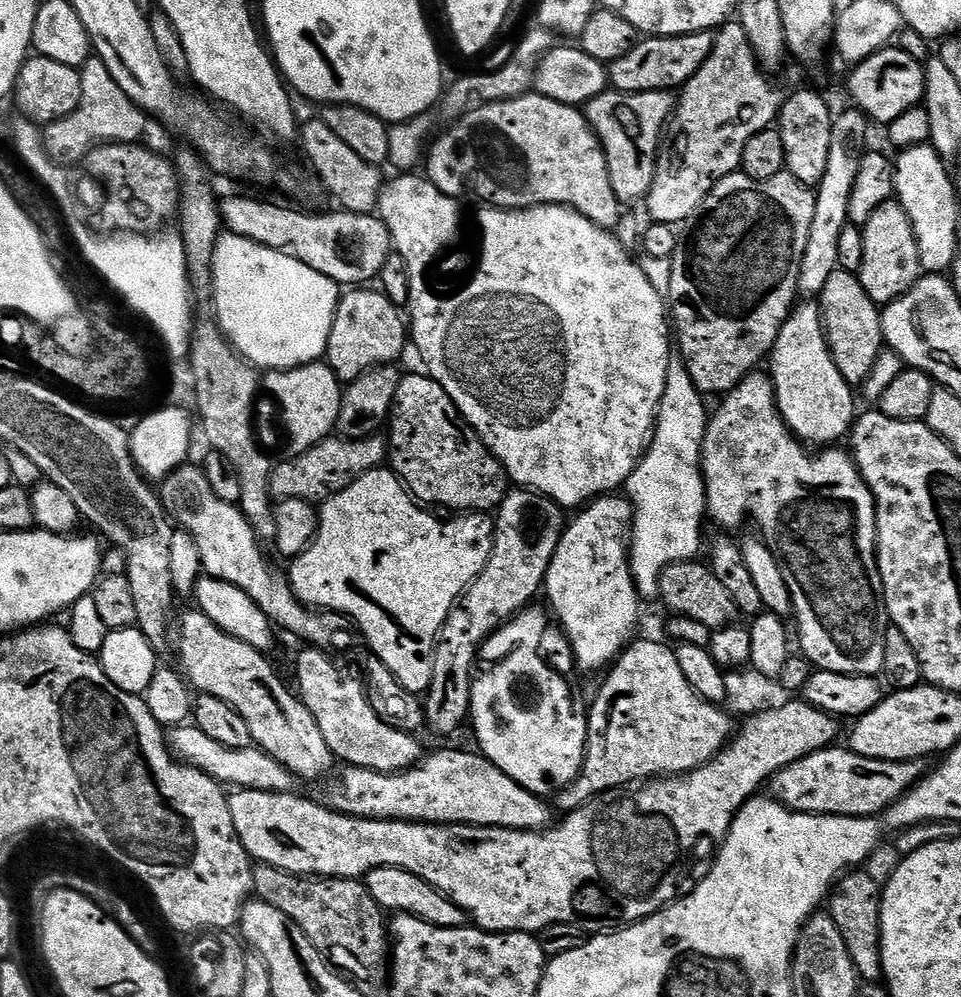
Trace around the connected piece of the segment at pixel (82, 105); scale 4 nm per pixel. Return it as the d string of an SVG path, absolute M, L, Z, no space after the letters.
M89 58L80 69L80 77L82 78L82 102L78 102L78 110L74 110L74 114L63 116L61 120L55 120L43 129L44 148L48 152L48 156L57 165L76 164L85 159L89 152L99 148L102 144L135 144L143 141L145 138L144 131L150 123L149 117L134 102L130 102L130 98L126 98L126 94L122 94L122 86L118 86L118 82L114 82L114 78L110 78L110 70L98 58Z

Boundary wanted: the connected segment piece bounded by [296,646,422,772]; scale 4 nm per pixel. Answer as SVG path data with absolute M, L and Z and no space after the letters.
M308 646L296 660L296 680L300 683L298 695L304 705L314 714L326 746L330 746L337 761L354 768L369 768L375 772L402 772L417 764L422 758L420 744L411 732L394 730L386 726L378 714L374 714L368 701L365 685L352 676L347 676L327 652Z

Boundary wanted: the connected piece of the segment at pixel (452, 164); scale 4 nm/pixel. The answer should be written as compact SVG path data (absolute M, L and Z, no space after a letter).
M525 94L516 96L513 100L499 100L493 104L481 104L472 108L469 112L465 112L463 116L455 121L453 128L448 128L436 141L432 144L432 153L427 153L428 172L427 179L437 184L442 190L442 194L452 196L452 172L469 188L472 192L477 192L489 205L498 208L537 208L540 204L561 204L567 208L573 208L578 214L582 214L586 218L590 218L590 222L594 222L600 228L609 230L615 229L622 215L622 205L620 200L614 194L614 186L610 186L610 170L606 166L606 154L602 150L600 140L596 137L596 131L588 125L588 120L584 117L583 111L579 107L563 104L562 102L554 102L554 98L546 98L539 94Z

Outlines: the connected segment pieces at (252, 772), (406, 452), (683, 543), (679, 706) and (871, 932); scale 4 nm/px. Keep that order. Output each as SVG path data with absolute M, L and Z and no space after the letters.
M181 726L171 729L166 736L168 746L177 760L202 770L210 778L219 780L221 785L236 784L237 789L253 788L263 792L291 792L294 788L294 777L272 756L251 748L224 748L222 742L214 742L214 738L206 738L202 730L195 726Z
M427 374L401 375L398 394L394 394L392 413L388 415L386 439L386 460L391 471L399 476L405 488L421 505L441 504L444 508L453 508L453 513L456 514L488 514L499 508L510 491L508 473L500 465L500 459L481 442L480 436L464 421L450 394L446 394L441 384Z
M673 358L666 370L666 390L656 411L652 442L626 485L627 499L638 510L638 518L632 521L628 565L632 567L636 592L645 601L659 597L662 570L666 566L695 560L701 555L700 526L706 522L706 505L700 451L710 419L710 408L704 405L704 400L683 359Z
M638 640L629 643L616 657L592 709L586 712L588 741L584 765L578 778L554 797L555 807L560 807L561 813L578 810L611 788L694 770L713 760L733 735L729 713L706 702L692 689L678 667L675 651L656 640Z
M849 870L832 886L826 901L826 911L831 916L842 942L846 942L846 954L856 968L861 981L877 980L882 976L882 954L880 953L880 927L882 926L882 884L865 870Z

